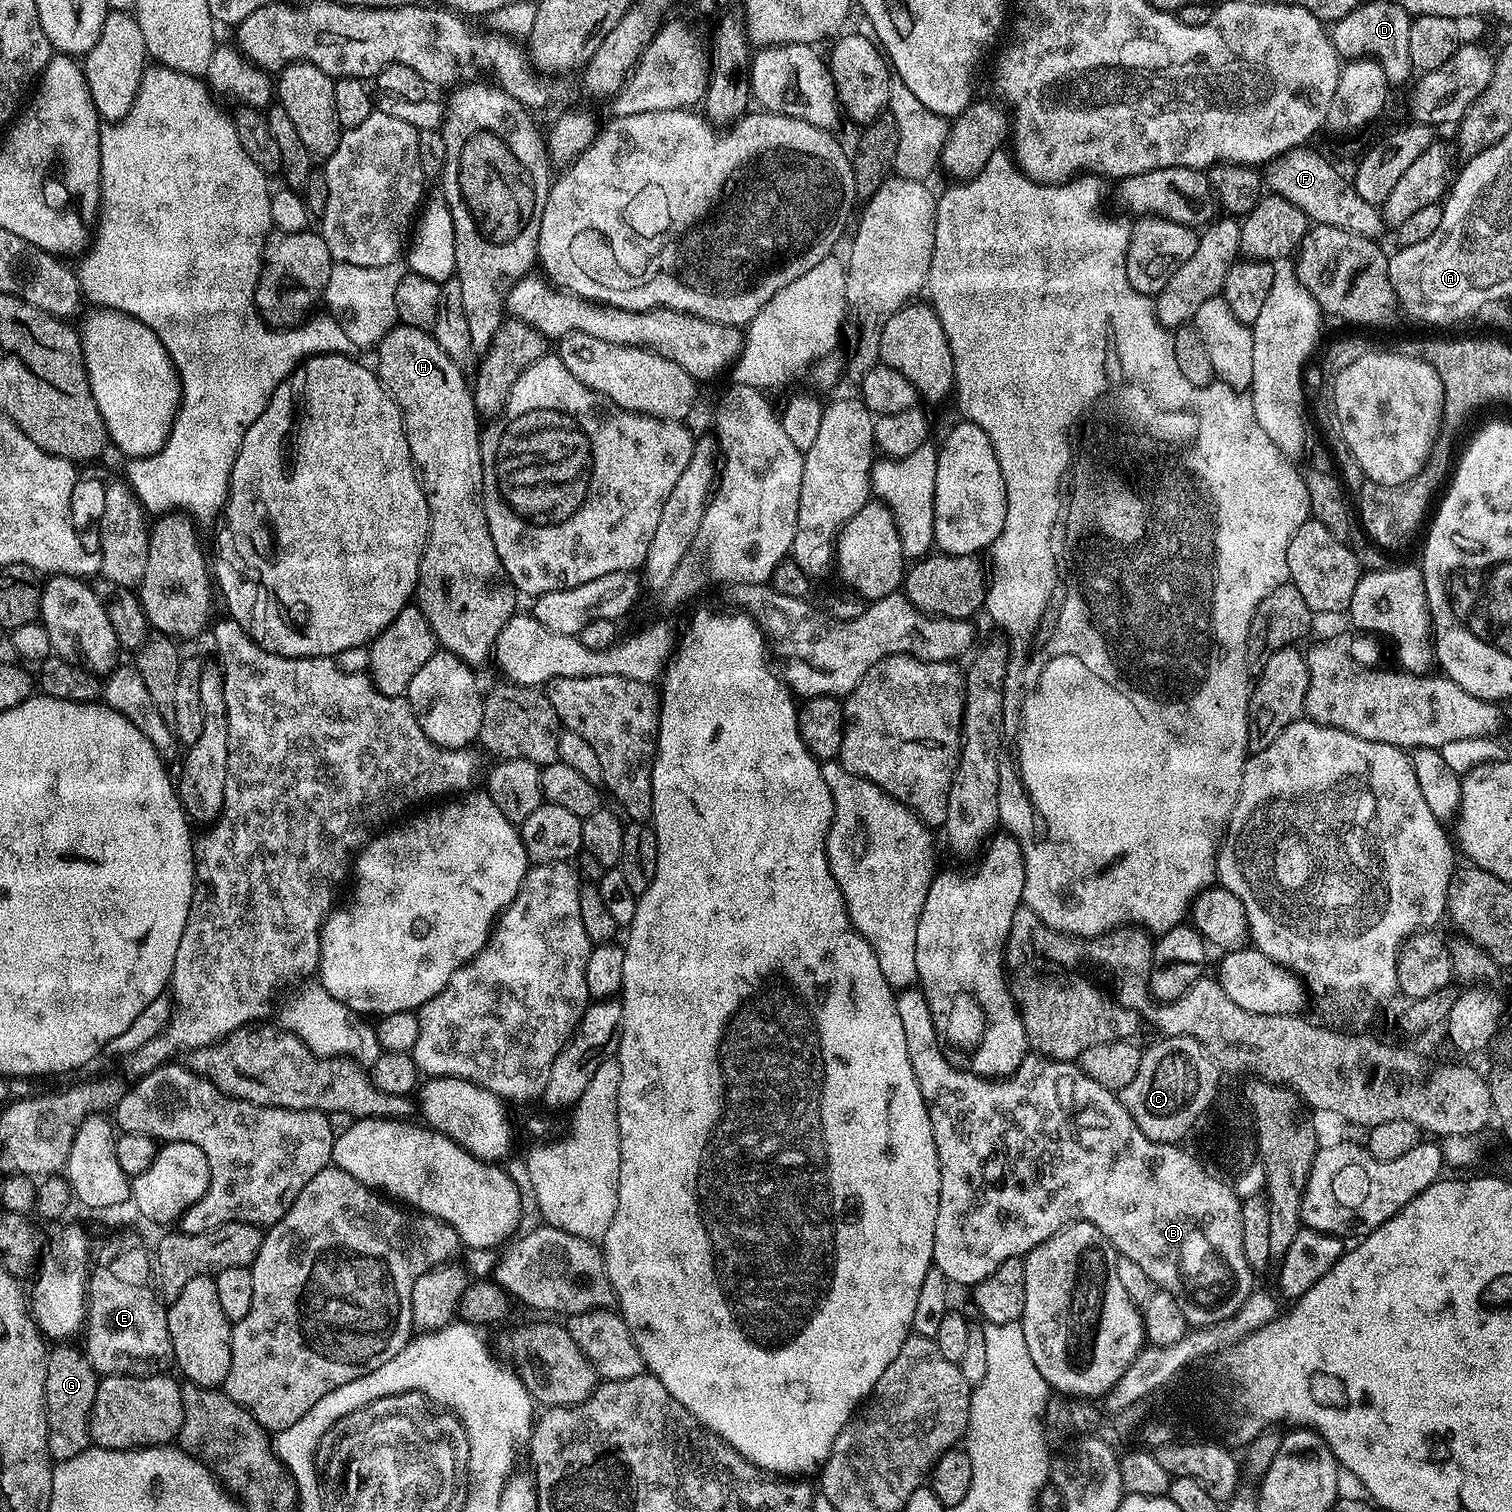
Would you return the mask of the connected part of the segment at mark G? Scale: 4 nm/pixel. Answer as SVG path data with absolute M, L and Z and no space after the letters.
M60 1342L48 1354L46 1366L46 1418L48 1419L48 1445L53 1461L59 1462L82 1454L92 1444L90 1414L98 1373L83 1351L71 1348L71 1343Z

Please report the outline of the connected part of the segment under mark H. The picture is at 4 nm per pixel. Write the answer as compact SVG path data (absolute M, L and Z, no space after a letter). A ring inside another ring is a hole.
M397 323L396 327L391 328L380 339L374 355L376 355L374 371L380 377L382 386L396 399L396 405L400 407L400 413L404 419L404 429L406 430L406 442L410 446L410 454L412 455L412 465L416 467L416 475L420 478L420 485L428 503L428 541L424 547L424 557L420 559L420 577L416 583L415 603L426 614L426 618L432 627L432 632L436 635L437 645L443 651L453 652L457 658L465 660L470 666L484 664L493 655L496 639L502 630L502 626L506 626L508 619L517 611L516 599L518 599L518 593L512 587L512 579L508 577L506 570L502 566L502 558L498 558L498 550L494 550L494 538L490 538L490 526L488 525L486 510L484 509L482 454L480 453L482 420L481 417L476 415L476 407L474 406L474 398L472 397L469 381L467 379L464 381L464 376L460 373L463 372L461 365L454 363L446 354L446 350L442 350L442 346L438 346L438 342L432 336L431 331L422 328Z

